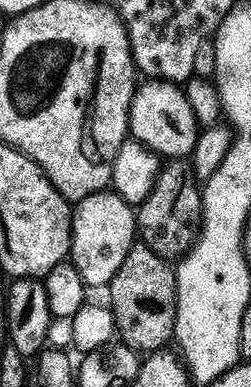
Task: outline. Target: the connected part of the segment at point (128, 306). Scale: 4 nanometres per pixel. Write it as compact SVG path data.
M136 242L117 276L111 282L106 294L110 301L110 307L116 319L116 328L119 337L127 347L137 354L151 354L165 351L173 343L176 335L176 315L178 314L178 282L176 281L175 267L169 261L164 260L154 250L147 248L143 242Z

